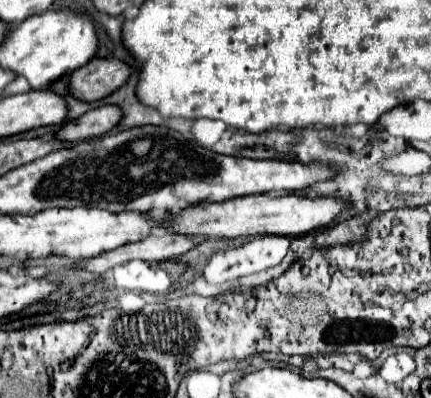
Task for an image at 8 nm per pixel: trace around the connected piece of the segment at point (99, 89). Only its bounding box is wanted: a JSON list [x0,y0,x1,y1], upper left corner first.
[68,59,130,103]

